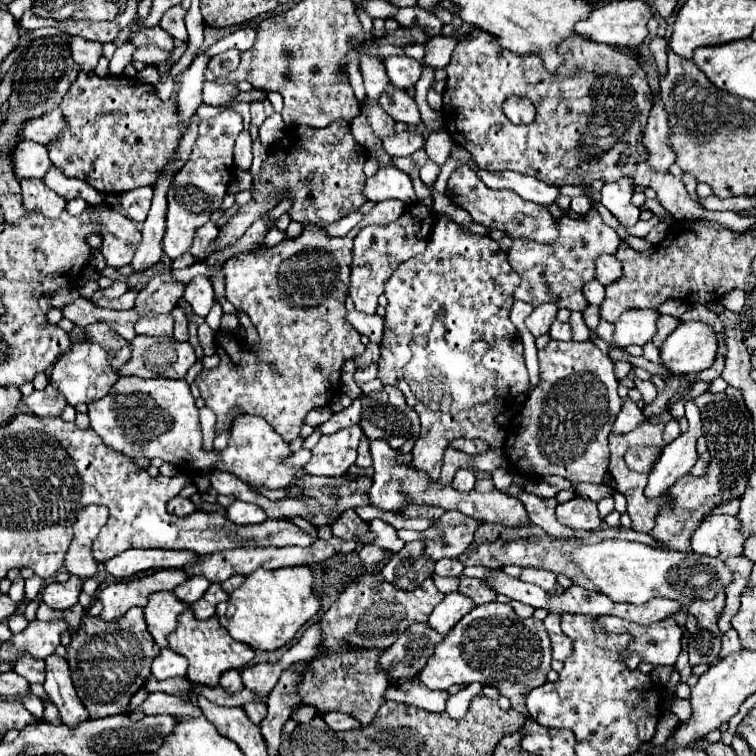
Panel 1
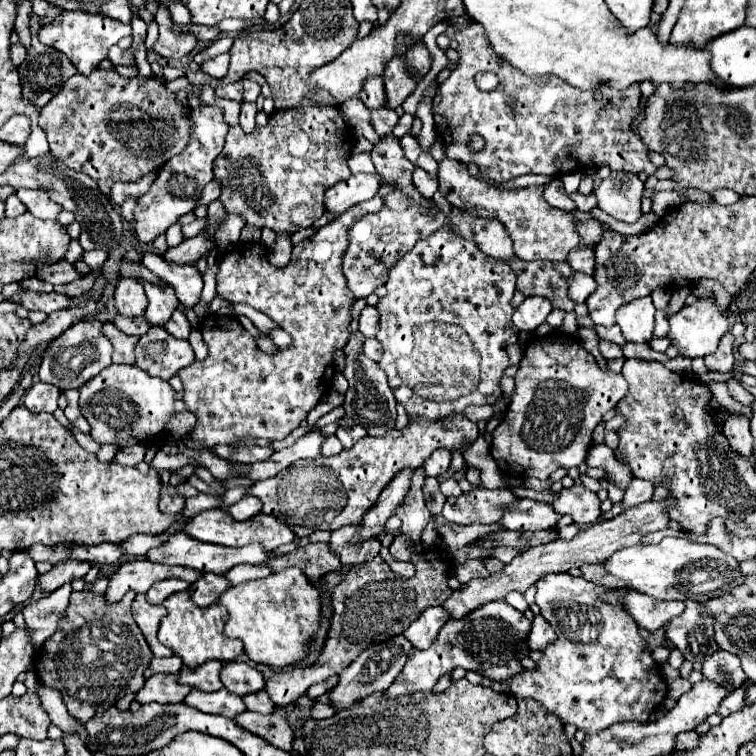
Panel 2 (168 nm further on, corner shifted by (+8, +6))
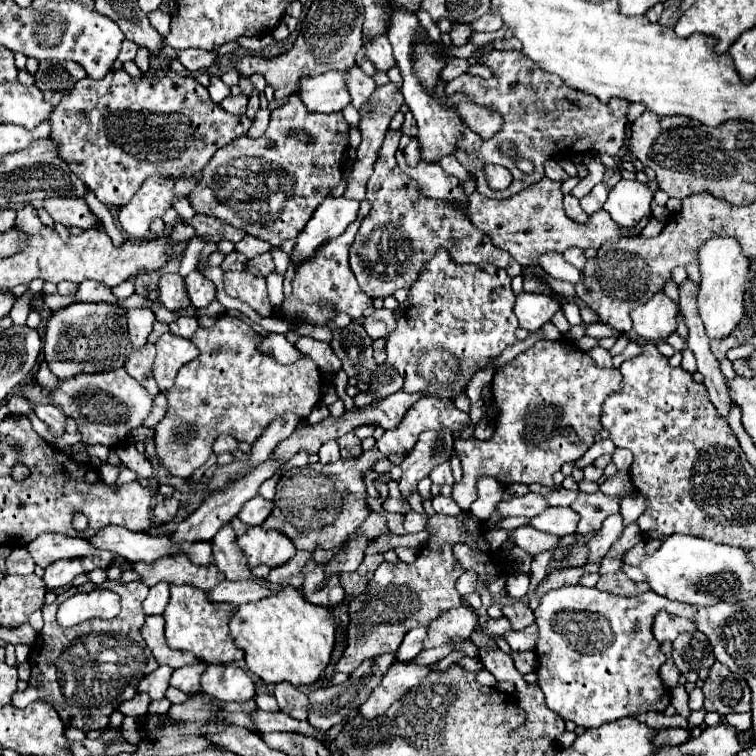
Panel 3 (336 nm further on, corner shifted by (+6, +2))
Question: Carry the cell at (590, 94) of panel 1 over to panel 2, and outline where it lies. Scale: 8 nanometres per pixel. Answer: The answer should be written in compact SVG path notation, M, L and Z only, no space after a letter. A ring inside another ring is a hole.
M467 21L461 29L455 31L455 39L459 43L459 63L437 87L437 93L433 97L433 117L435 117L435 129L441 139L445 139L447 157L461 161L461 163L475 163L483 169L483 173L493 181L509 181L525 173L535 175L547 175L547 177L559 177L567 175L575 169L583 167L603 167L607 165L613 171L629 171L629 173L645 173L655 175L657 167L649 159L649 149L645 147L643 139L631 129L631 123L639 115L639 91L637 87L631 91L617 91L609 85L597 85L591 91L575 89L569 83L557 79L557 77L527 77L525 73L517 71L513 65L505 63L505 59L497 57L487 39L483 37L483 29L475 21ZM479 71L491 71L499 77L499 85L493 91L479 91L475 89L475 73ZM507 95L517 97L517 103L509 109L507 115ZM473 135L481 135L485 139L485 149L473 151L469 147L469 141Z

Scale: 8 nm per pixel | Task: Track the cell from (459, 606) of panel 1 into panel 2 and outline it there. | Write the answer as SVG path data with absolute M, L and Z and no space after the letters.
M431 607L429 611L423 611L421 617L417 621L413 621L407 629L405 629L405 637L411 641L413 647L417 649L427 649L437 631L449 621L449 611L445 611L445 607Z

